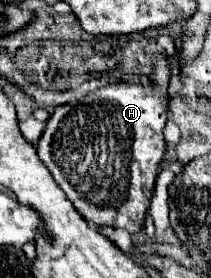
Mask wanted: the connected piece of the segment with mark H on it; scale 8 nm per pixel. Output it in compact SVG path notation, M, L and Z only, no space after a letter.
M160 56L152 62L154 76L152 76L152 90L150 92L138 92L134 84L108 84L104 88L98 88L96 92L72 100L64 106L58 106L50 120L46 122L44 134L36 144L38 156L44 162L44 166L54 176L56 184L66 192L68 200L74 204L74 208L90 222L102 226L114 226L114 228L126 228L128 232L138 232L144 224L146 210L150 206L154 180L160 170L160 162L166 152L166 140L164 140L164 124L168 120L168 110L162 104L162 98L166 96L168 84L170 84L170 62Z

